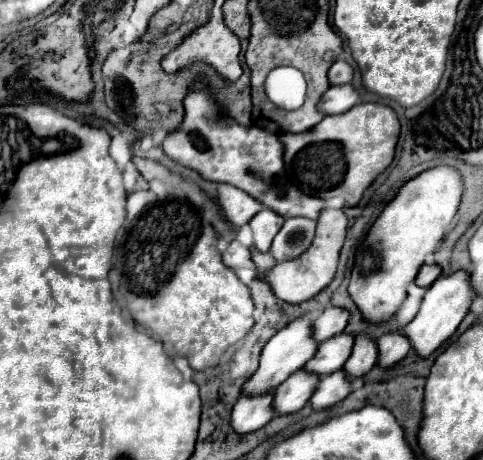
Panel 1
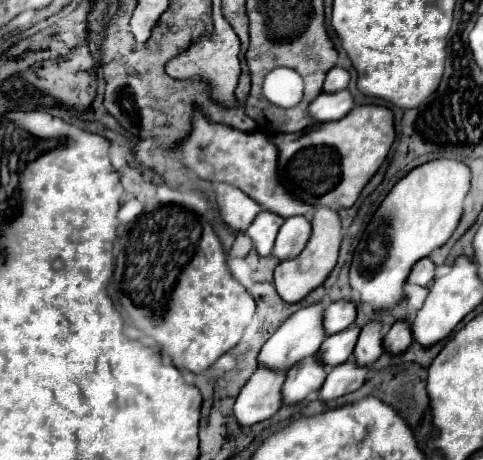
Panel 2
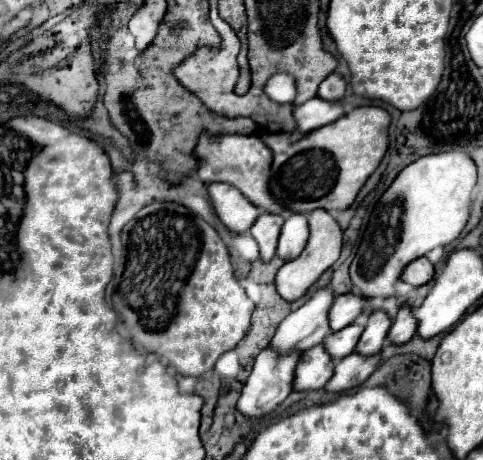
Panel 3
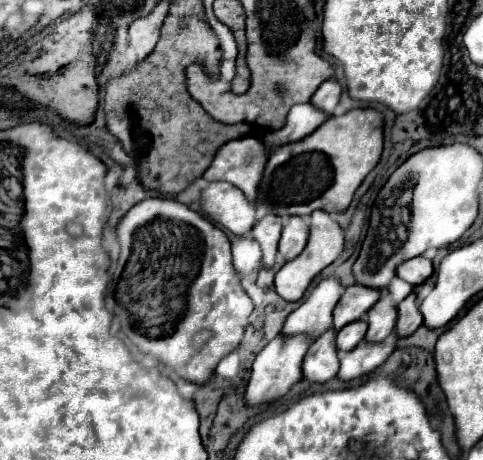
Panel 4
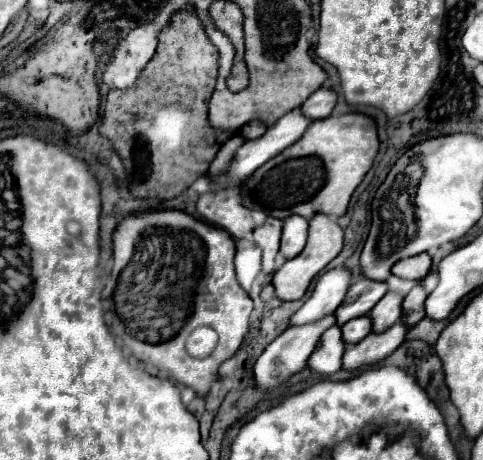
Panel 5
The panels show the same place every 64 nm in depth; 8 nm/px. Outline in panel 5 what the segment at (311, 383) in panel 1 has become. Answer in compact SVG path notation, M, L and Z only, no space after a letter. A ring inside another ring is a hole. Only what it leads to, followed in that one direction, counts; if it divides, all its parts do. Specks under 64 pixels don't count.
M336 324L324 332L320 344L314 348L312 356L308 358L308 366L320 374L334 374L342 368L342 354L346 344L340 336L342 328Z

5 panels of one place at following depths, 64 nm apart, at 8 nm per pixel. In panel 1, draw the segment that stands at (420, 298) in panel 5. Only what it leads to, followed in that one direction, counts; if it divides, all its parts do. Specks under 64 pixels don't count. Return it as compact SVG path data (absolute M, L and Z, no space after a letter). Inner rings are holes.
M390 332L390 334L384 334L378 338L378 350L380 350L380 356L378 356L378 364L380 366L392 366L396 362L400 362L408 350L410 350L410 340L402 334L402 332Z

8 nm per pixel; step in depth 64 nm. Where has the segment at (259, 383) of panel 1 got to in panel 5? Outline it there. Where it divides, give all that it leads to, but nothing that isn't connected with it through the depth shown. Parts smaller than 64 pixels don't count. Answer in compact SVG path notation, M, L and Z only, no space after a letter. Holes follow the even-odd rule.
M338 266L334 270L324 272L318 278L312 296L292 316L290 324L316 322L322 316L334 312L342 304L342 300L344 300L344 296L346 296L346 292L348 292L350 286L352 286L352 272L346 266Z

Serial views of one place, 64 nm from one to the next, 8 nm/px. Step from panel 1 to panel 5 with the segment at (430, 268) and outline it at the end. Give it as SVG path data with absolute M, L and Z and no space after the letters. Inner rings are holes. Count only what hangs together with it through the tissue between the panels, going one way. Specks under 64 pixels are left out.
M416 254L406 260L398 260L392 266L392 274L404 280L422 280L430 270L430 256L428 254Z

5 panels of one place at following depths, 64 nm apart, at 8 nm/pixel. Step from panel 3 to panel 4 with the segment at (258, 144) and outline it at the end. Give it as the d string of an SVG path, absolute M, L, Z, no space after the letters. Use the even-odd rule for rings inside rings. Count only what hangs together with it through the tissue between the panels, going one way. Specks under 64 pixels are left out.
M252 136L252 140L230 140L216 152L212 166L204 172L204 178L208 182L232 182L250 200L254 200L258 194L264 164L264 150L256 136Z

